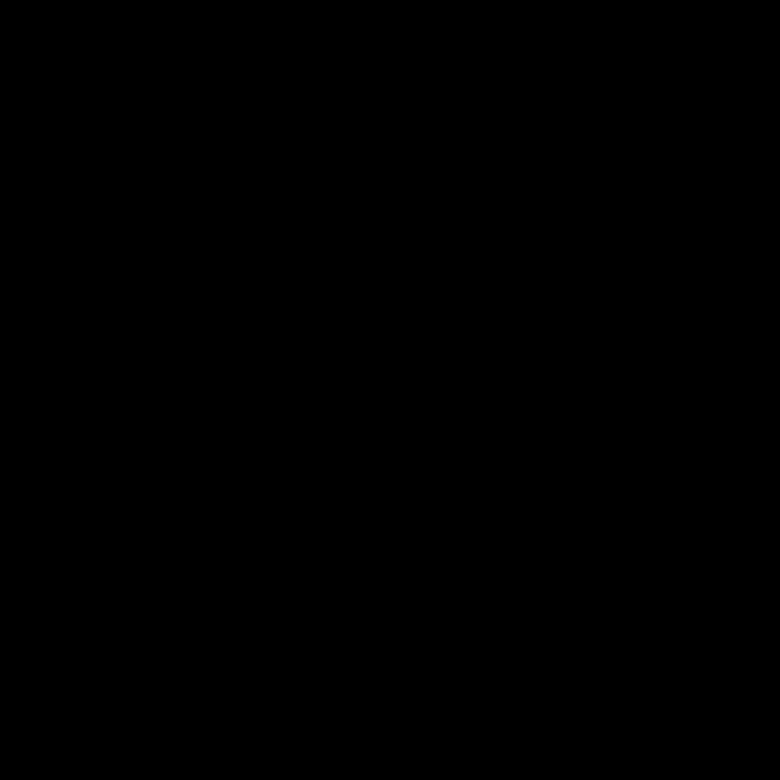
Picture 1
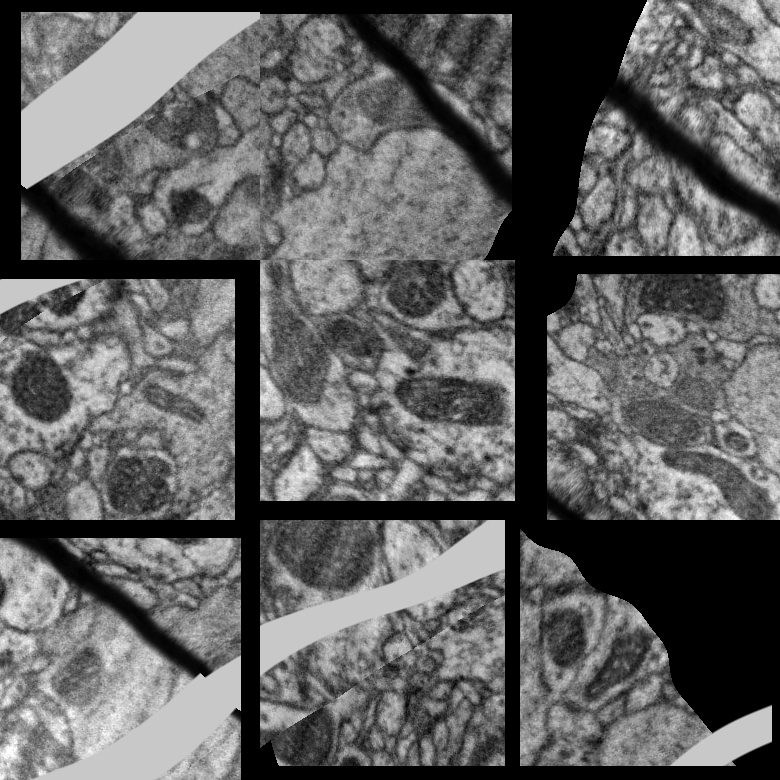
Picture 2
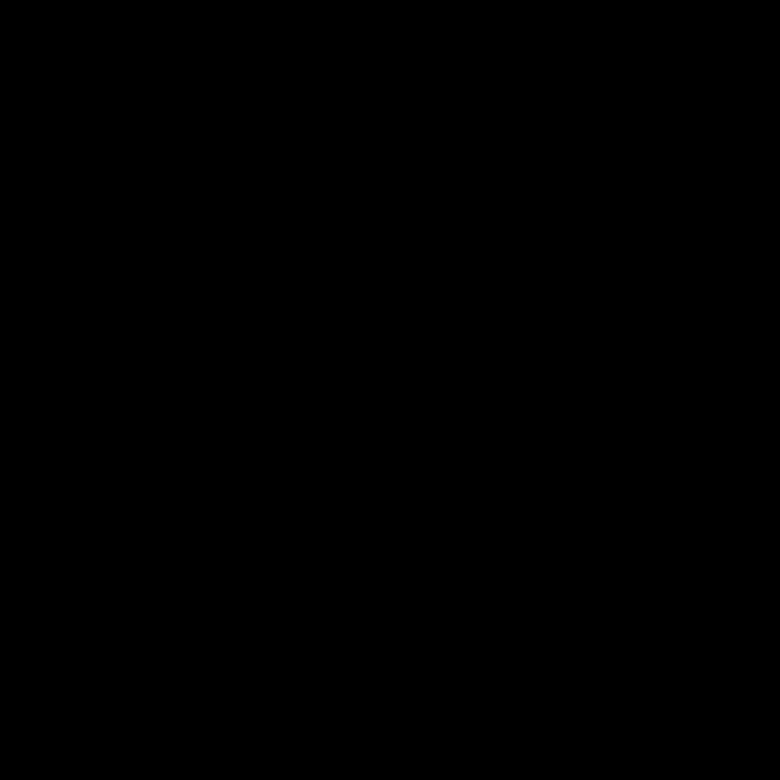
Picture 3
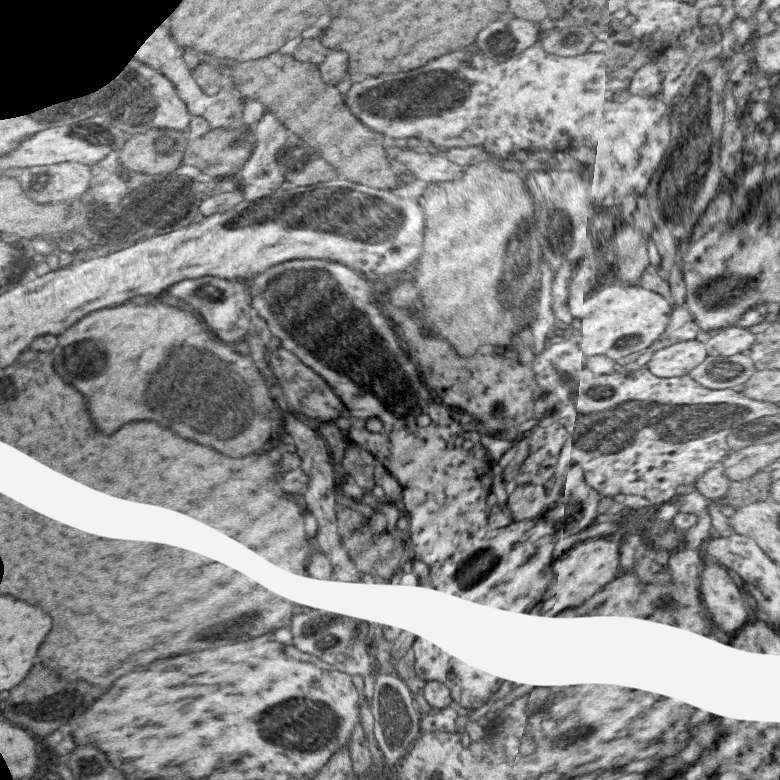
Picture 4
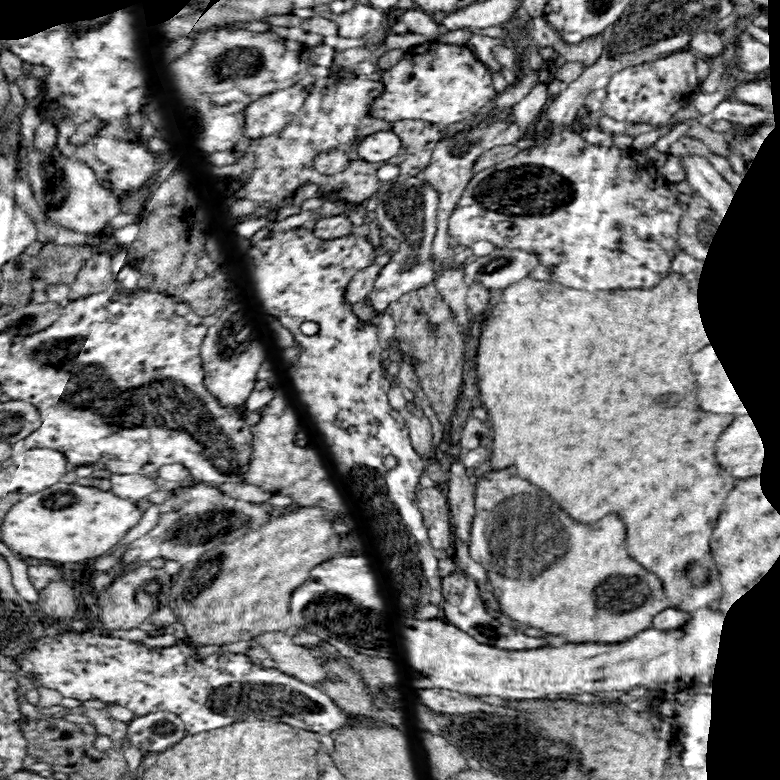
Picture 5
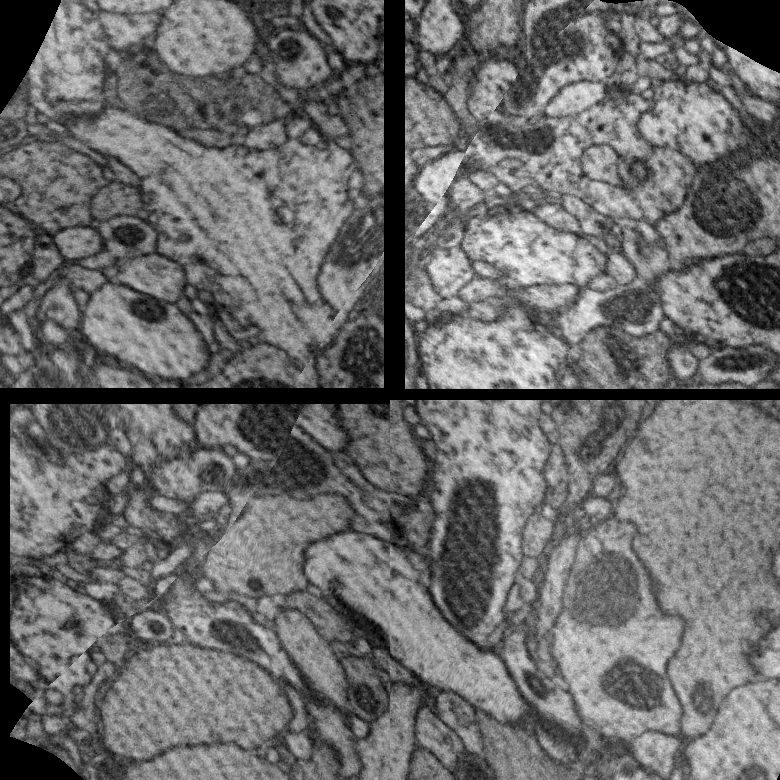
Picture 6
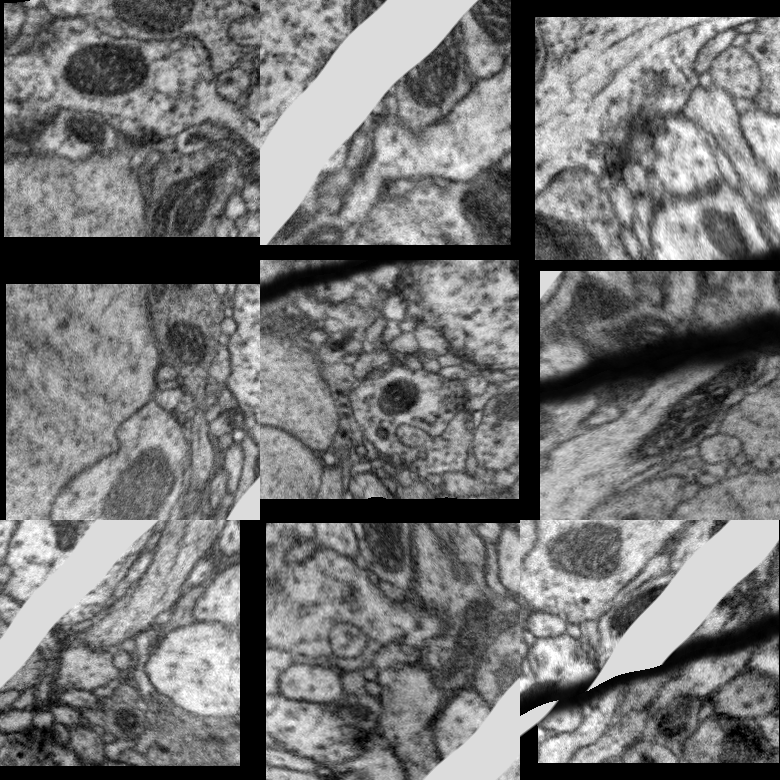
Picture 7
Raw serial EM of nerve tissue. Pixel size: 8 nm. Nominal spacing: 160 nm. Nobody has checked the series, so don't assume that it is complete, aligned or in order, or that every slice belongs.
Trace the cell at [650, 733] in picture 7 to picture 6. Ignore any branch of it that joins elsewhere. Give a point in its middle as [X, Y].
[470, 772]

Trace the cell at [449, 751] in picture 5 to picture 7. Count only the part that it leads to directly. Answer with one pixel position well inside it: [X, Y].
[751, 696]

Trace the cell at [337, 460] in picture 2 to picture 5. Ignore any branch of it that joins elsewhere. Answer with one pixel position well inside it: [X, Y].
[94, 276]

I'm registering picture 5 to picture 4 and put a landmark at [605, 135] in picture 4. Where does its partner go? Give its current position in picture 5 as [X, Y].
[72, 670]

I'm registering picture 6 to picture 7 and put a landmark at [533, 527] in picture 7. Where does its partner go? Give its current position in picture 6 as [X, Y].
[675, 656]

